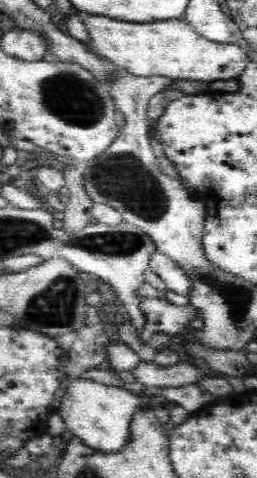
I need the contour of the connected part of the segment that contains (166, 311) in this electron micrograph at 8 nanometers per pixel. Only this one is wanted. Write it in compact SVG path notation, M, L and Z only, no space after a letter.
M139 298L139 305L147 319L139 336L145 343L155 332L168 335L180 334L185 328L190 328L191 320L199 318L197 311L193 310L189 304L176 306L169 303L166 298Z

